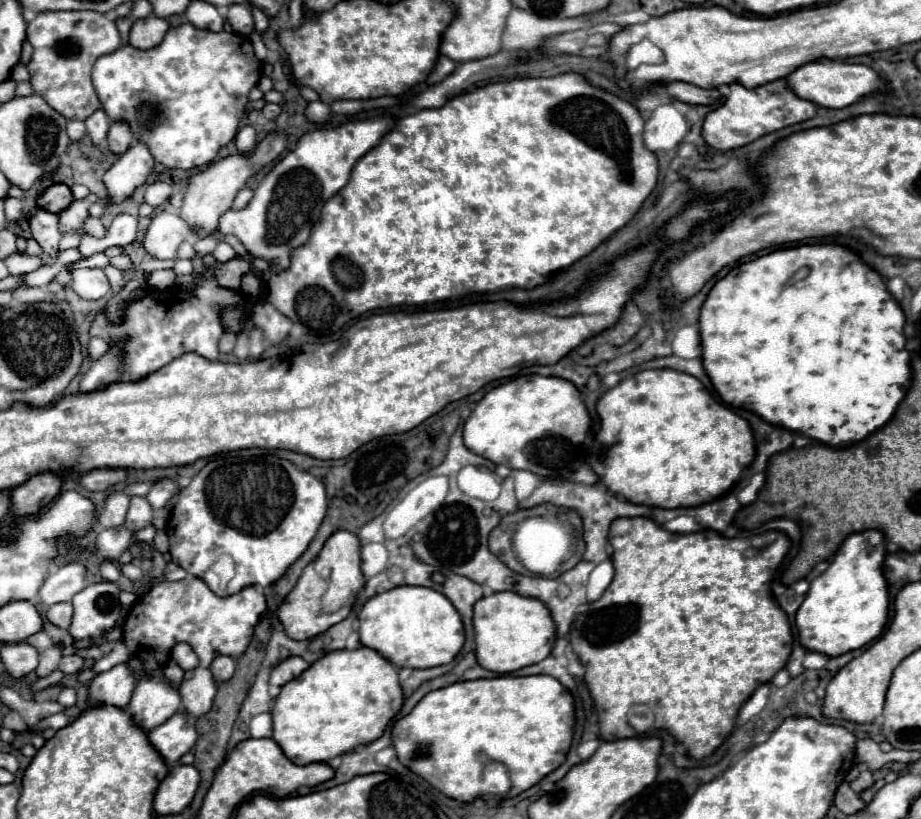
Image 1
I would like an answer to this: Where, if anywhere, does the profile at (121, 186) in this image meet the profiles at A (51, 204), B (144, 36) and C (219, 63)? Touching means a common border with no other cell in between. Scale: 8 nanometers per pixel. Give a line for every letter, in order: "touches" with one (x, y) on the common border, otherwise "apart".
A: apart
B: apart
C: touches (148, 147)

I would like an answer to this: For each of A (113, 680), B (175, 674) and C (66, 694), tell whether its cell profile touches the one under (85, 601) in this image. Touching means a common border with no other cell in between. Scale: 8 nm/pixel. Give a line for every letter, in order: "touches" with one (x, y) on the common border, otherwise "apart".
A: apart
B: apart
C: apart

